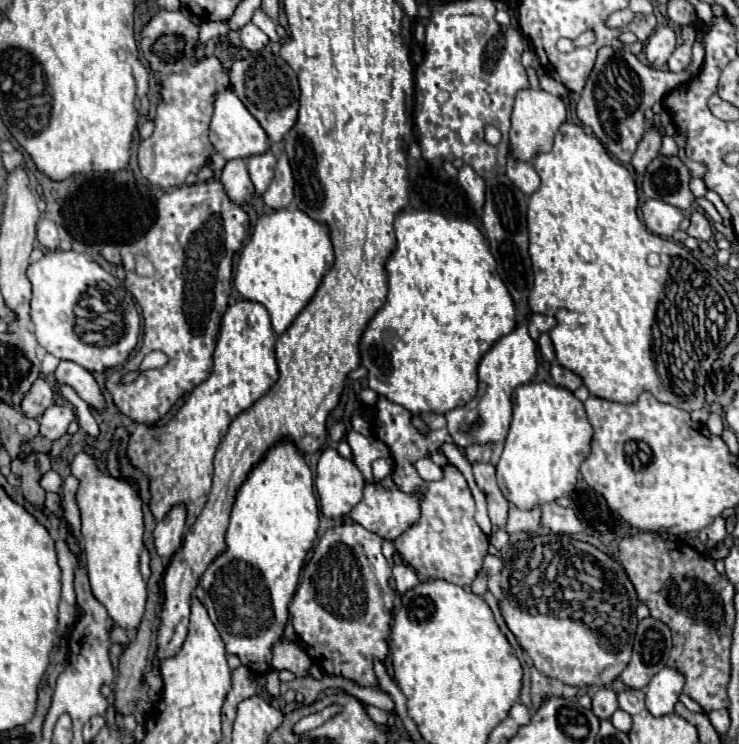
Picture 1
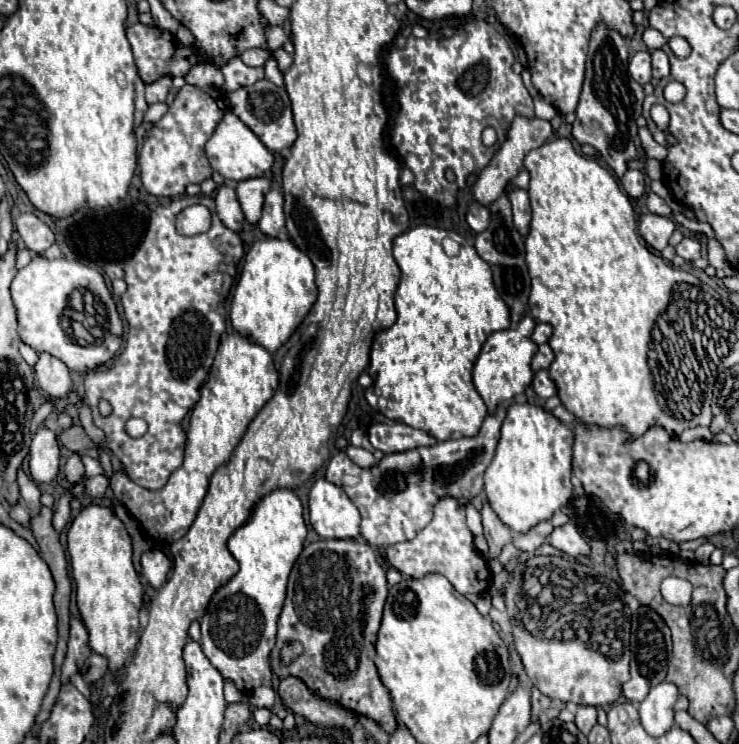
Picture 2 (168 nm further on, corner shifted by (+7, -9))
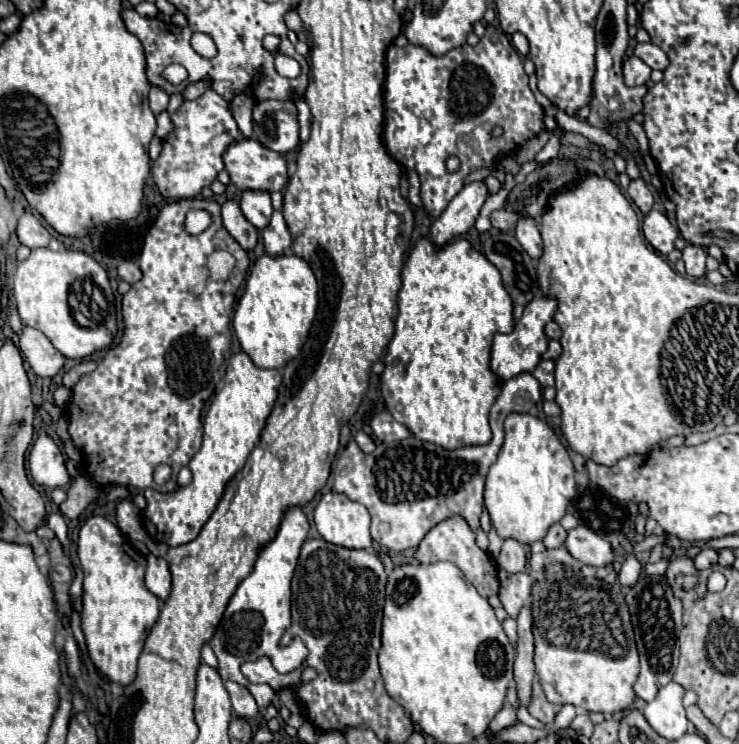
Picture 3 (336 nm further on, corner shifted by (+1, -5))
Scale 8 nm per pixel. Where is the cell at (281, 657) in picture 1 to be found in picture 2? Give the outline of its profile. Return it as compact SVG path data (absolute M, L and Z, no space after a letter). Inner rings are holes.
M287 676L279 684L279 696L285 704L295 714L301 714L303 718L311 720L313 724L319 726L345 726L353 728L355 718L351 718L337 702L319 698L303 680L297 680L293 676Z

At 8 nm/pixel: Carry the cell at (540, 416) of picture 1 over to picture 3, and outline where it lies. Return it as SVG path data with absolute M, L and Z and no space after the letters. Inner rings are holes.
M509 414L505 420L505 442L497 462L489 468L483 494L499 538L513 538L527 546L543 540L547 528L565 516L567 504L575 494L575 468L555 432L531 414Z

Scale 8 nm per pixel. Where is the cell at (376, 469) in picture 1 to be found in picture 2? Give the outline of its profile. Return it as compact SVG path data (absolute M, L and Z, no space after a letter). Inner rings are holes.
M347 446L347 456L349 456L357 466L361 466L361 468L373 468L373 464L377 462L371 452L367 452L367 450L363 450L363 448L357 448L357 446Z

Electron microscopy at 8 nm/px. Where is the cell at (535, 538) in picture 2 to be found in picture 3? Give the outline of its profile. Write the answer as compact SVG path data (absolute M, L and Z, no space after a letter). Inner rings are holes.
M553 524L553 526L549 528L549 532L547 532L547 536L543 538L543 542L545 542L547 548L559 548L559 546L563 546L563 540L565 540L565 538L567 538L565 528L563 528L561 524Z

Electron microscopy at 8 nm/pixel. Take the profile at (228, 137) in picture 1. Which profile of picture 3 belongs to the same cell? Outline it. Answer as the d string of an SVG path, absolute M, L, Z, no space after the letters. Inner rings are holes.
M241 140L223 156L225 170L239 190L281 192L287 184L287 162L257 140Z

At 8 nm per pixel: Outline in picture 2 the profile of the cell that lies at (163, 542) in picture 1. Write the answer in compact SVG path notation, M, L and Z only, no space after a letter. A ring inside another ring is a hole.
M147 550L141 556L141 566L147 584L151 588L159 588L171 570L171 558L163 550Z

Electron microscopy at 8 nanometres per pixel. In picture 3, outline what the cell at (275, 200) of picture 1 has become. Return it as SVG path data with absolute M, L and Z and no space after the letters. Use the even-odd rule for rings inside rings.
M273 212L269 226L263 230L263 246L267 256L283 256L291 248L291 234L281 212Z

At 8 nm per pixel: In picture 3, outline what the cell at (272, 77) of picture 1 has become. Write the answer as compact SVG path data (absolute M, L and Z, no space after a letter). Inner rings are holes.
M279 100L257 102L253 108L253 138L273 152L293 152L299 146L295 104Z

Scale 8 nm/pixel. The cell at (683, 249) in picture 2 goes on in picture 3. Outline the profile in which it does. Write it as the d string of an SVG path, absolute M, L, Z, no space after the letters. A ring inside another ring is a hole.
M687 244L685 250L683 250L683 262L685 262L685 270L691 278L701 278L705 276L707 268L705 268L705 250L699 248L699 246L693 246L693 244Z

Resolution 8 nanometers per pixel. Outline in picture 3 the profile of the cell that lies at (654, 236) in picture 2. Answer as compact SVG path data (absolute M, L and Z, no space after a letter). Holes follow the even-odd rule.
M651 210L643 220L643 234L645 234L647 242L657 252L667 256L673 250L673 244L675 244L677 236L679 236L679 228L673 226L663 212Z

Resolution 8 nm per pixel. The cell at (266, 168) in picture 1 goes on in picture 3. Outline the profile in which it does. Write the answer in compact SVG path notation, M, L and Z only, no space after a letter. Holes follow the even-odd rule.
M247 190L247 192L243 192L239 206L241 206L243 216L245 216L255 228L263 230L263 228L269 224L271 214L273 214L269 192L253 192L253 190Z

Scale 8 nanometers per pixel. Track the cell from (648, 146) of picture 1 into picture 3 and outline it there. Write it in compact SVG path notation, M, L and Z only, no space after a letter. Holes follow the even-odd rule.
M643 178L631 180L627 192L629 192L631 200L635 202L635 206L637 206L643 214L647 214L647 212L651 210L651 206L653 206L653 194L651 194L651 190L649 190L649 186L645 184Z

